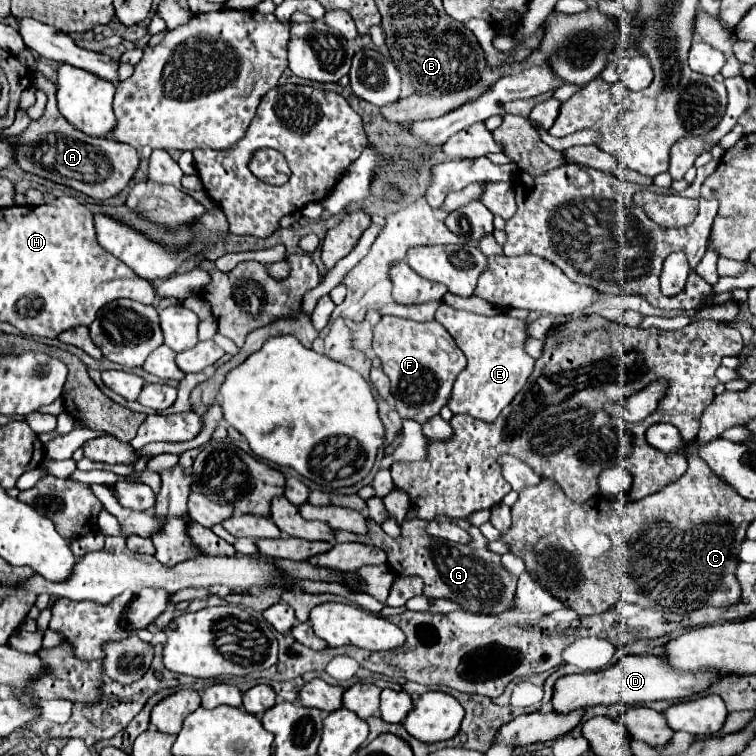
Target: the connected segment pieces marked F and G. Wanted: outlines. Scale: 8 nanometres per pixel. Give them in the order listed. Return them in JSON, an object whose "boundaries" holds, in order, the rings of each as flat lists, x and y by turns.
{"boundaries":[[[384,315,374,329,374,353,382,361,384,373,392,381,392,395,400,417,414,419,418,423,428,421,440,413,446,405,452,385,458,373,466,367,466,357,454,343,452,335,436,321,418,323,414,319,402,319]],[[374,519,368,521,368,533,366,535,352,535,348,531,334,531,336,543,356,541,374,545,386,551,388,565,396,575,420,575,424,579,424,593,428,597,448,597,452,601,460,601,462,609,472,613,504,613,516,591,516,577,512,577,504,567,500,565,500,555,490,553,486,549,486,539,480,535,480,547,476,547,474,541,462,545,462,543,450,543,446,539,430,537,426,533,428,521,426,519,412,519,404,521,402,525,402,537,392,539,382,535,380,523]]]}

